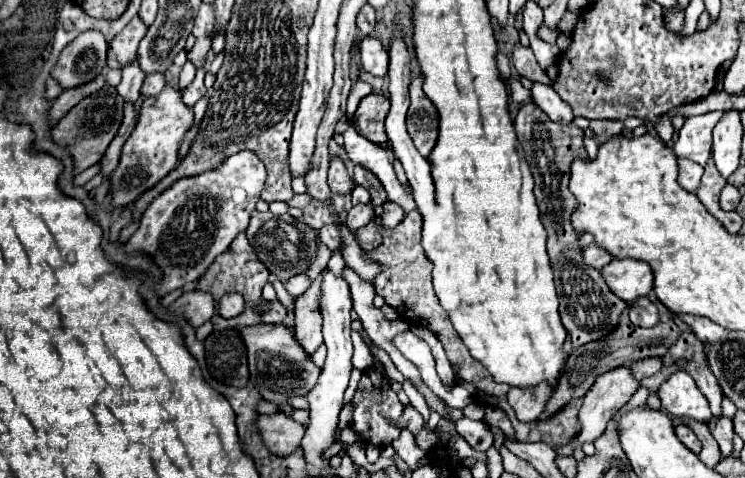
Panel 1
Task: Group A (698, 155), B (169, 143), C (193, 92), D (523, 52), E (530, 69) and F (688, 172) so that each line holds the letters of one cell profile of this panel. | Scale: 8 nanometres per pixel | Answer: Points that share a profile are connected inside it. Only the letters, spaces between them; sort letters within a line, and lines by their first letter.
A
B
C
D E
F

